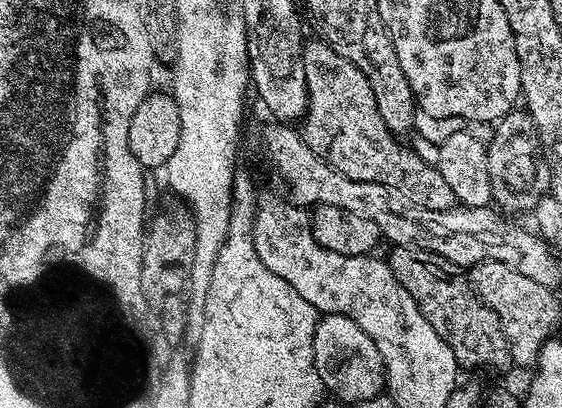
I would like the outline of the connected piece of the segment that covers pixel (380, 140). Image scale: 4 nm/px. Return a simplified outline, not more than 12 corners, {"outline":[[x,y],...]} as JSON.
{"outline":[[307,41],[300,133],[332,168],[452,210],[355,64]]}

